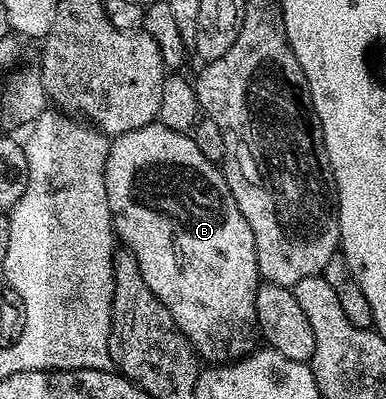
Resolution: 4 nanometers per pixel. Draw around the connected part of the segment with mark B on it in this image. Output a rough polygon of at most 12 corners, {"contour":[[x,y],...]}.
{"contour":[[190,134],[110,140],[113,234],[208,364],[260,346],[253,229]]}

